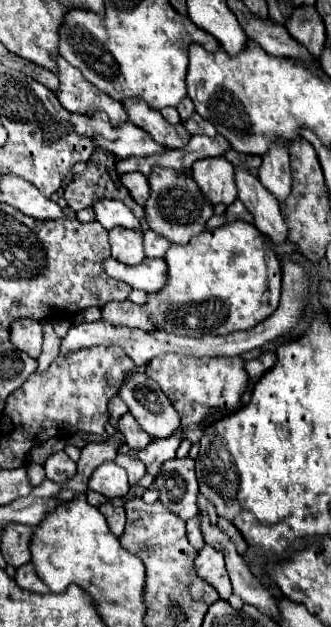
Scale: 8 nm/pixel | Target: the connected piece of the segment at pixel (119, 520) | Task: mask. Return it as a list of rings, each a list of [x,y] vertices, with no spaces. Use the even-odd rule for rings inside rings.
[[[105,502],[105,504],[99,506],[99,512],[107,518],[109,530],[115,536],[121,536],[123,534],[123,528],[125,528],[125,510],[121,506],[115,506],[113,502]]]

